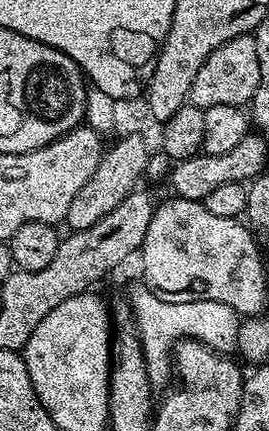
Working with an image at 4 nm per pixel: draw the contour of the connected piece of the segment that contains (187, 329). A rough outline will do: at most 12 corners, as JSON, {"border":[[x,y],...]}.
{"border":[[128,293],[151,386],[172,377],[175,345],[235,352],[240,315],[215,301]]}

